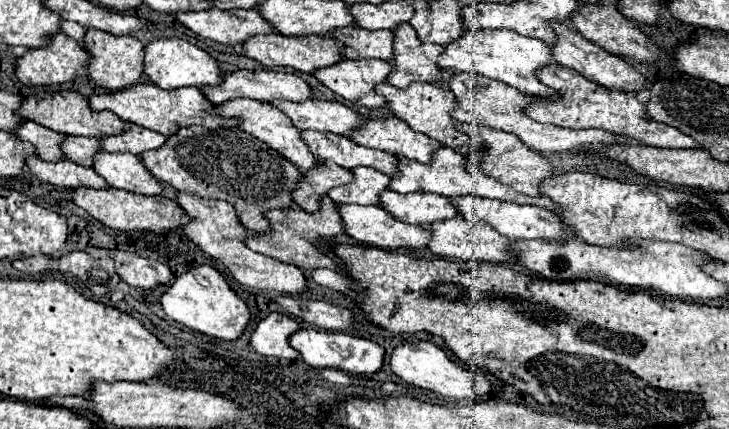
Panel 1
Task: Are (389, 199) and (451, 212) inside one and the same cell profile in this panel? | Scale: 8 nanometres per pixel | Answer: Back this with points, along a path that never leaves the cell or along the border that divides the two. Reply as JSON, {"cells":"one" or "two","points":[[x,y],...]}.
{"cells":"one","points":[[412,210]]}

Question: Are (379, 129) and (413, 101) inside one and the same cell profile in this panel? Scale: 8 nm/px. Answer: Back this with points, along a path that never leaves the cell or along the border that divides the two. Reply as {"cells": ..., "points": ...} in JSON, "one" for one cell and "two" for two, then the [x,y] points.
{"cells":"two","points":[[395,117],[405,120],[410,128],[422,132],[422,134],[427,134],[430,138],[434,138],[434,140],[439,140],[442,143],[442,147]]}

